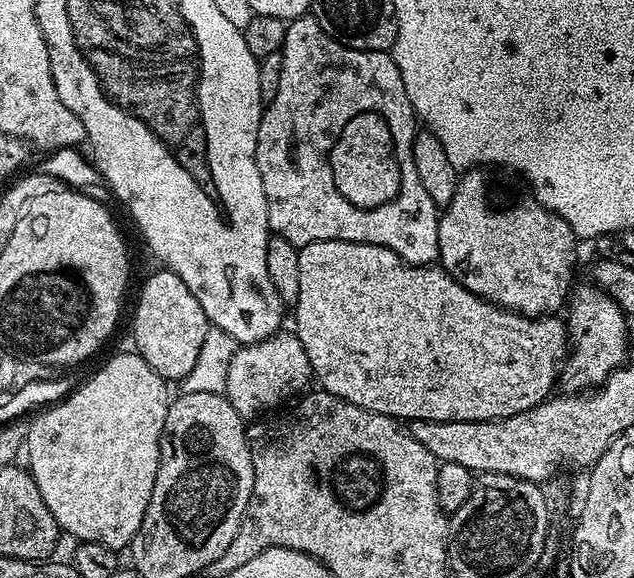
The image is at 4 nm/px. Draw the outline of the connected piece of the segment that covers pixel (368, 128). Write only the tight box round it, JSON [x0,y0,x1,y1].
[333,116,397,209]

